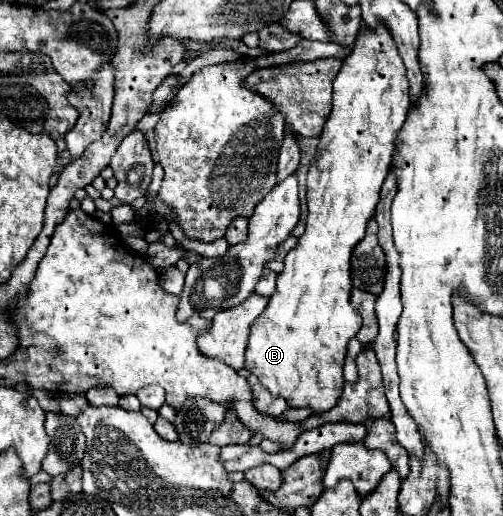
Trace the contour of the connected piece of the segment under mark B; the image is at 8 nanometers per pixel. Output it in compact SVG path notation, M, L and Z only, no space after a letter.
M365 26L365 34L357 36L351 54L343 60L343 66L333 82L333 110L319 138L315 160L307 172L309 214L305 234L287 254L285 270L277 278L277 288L271 294L263 314L251 326L245 352L245 368L255 374L271 394L283 396L291 408L311 408L319 414L331 410L341 396L341 386L345 384L343 360L347 354L347 344L361 328L361 316L349 302L349 260L355 244L365 236L367 220L375 214L381 184L389 174L395 152L395 136L407 118L409 106L411 98L405 66L397 54L393 38L389 38L389 30L385 30L385 26L369 30Z

